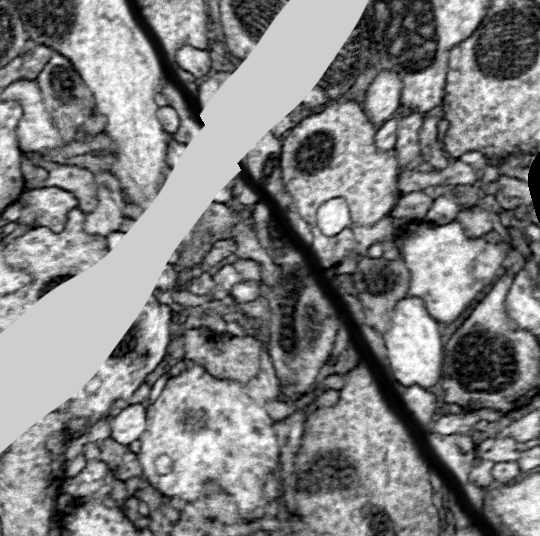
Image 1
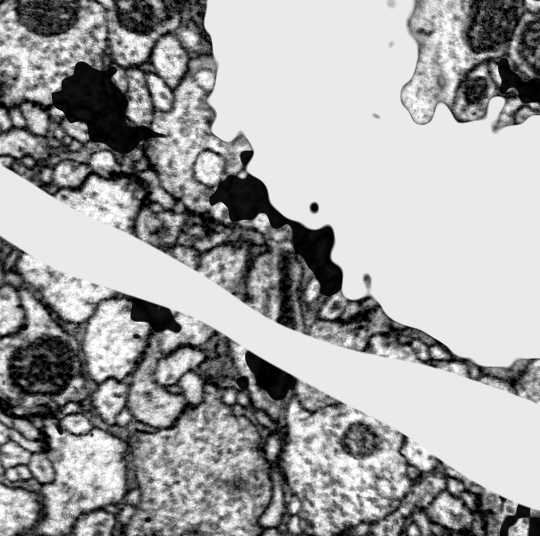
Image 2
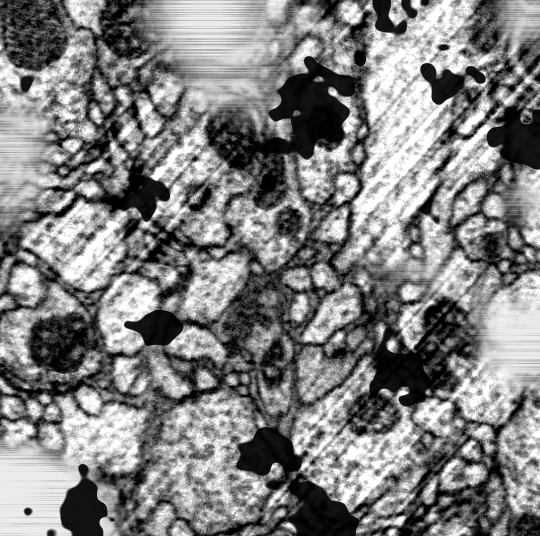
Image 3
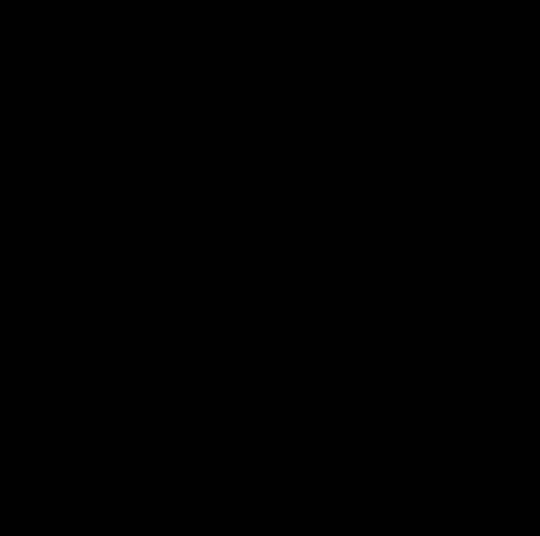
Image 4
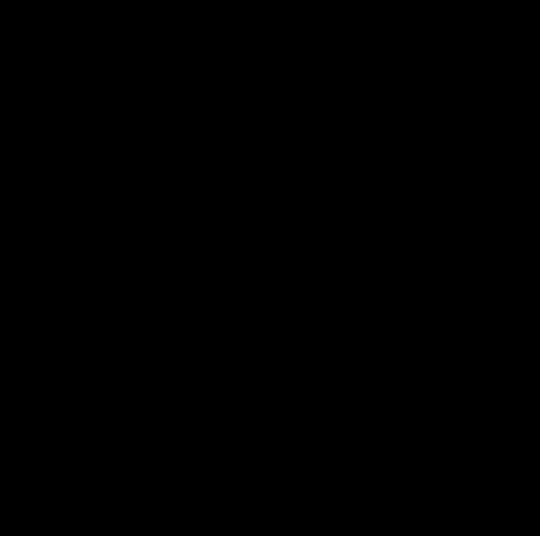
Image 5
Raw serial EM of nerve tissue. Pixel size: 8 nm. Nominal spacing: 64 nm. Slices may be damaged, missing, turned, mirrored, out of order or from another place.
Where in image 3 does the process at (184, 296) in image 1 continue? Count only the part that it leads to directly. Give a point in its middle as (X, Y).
(408, 293)

